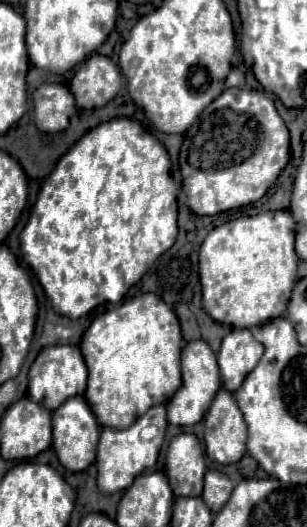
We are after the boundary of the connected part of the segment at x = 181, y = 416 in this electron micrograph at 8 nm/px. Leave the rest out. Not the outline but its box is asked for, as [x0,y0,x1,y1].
[167,341,221,425]

